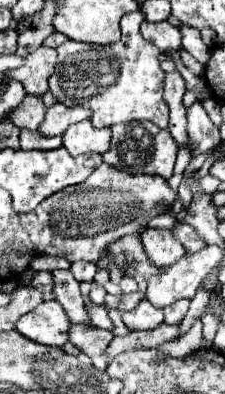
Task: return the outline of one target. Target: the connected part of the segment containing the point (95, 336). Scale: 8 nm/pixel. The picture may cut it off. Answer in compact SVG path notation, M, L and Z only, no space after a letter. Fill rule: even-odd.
M72 325L70 327L70 343L74 343L76 347L80 347L94 363L96 369L106 371L108 367L108 355L106 355L106 347L112 341L112 333L104 331L104 329L96 329L96 327L86 327L86 325Z

